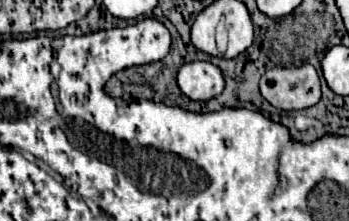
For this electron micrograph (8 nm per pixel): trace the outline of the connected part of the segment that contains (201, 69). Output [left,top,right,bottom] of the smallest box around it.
[177,62,225,102]

